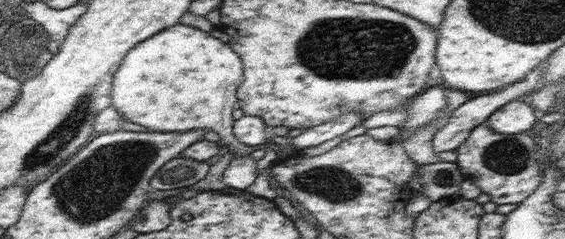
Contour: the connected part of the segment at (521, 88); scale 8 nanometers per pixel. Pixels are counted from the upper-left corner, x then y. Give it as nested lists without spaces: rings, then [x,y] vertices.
[[[547,61],[539,63],[536,68],[528,73],[526,79],[518,81],[518,83],[514,83],[514,85],[508,85],[508,87],[504,87],[504,89],[498,91],[498,93],[492,93],[492,95],[480,95],[480,97],[476,97],[476,99],[469,99],[467,102],[456,108],[450,115],[448,123],[441,129],[437,129],[437,132],[433,135],[433,152],[438,155],[438,153],[442,153],[442,151],[455,150],[464,140],[467,139],[471,134],[471,131],[477,125],[487,121],[489,115],[494,113],[494,110],[521,95],[534,91],[539,82],[538,77],[541,76],[541,73],[546,66]]]

